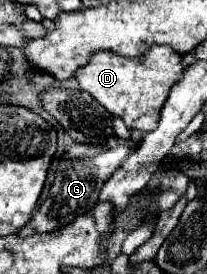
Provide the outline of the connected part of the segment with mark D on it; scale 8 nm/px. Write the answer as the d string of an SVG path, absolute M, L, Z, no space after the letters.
M154 45L141 58L126 58L114 52L99 51L91 54L89 62L81 66L73 78L79 88L89 92L107 112L121 118L129 130L153 130L161 106L169 94L177 74L181 72L181 54L169 46Z

